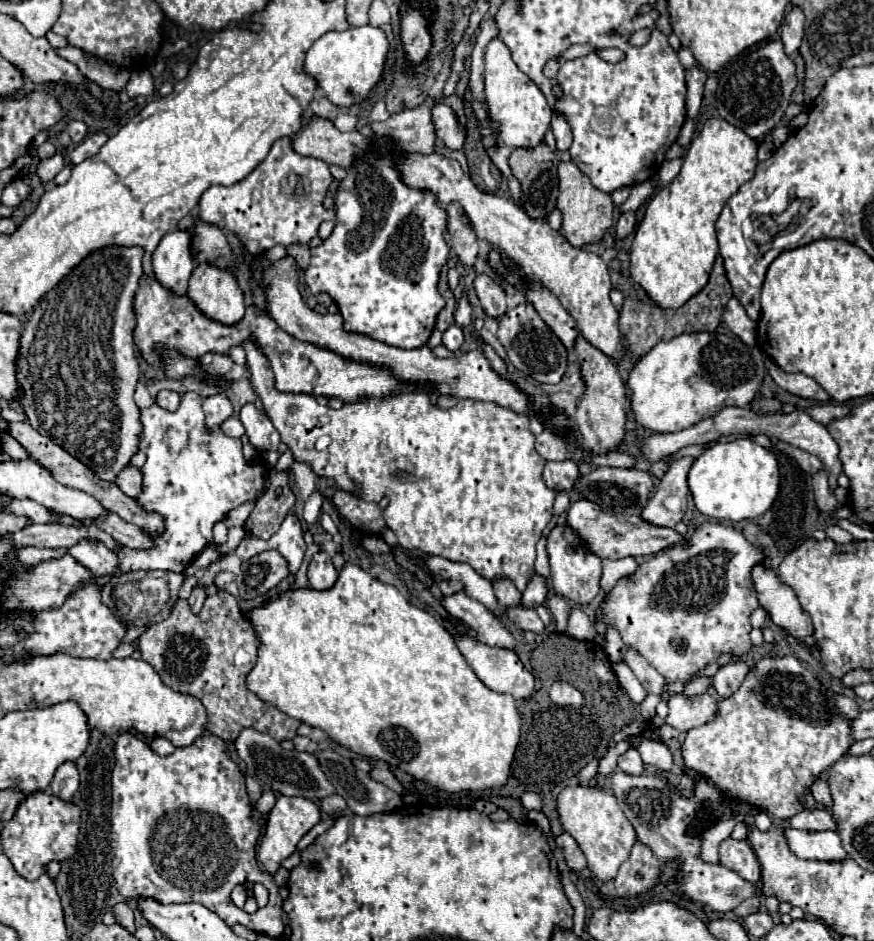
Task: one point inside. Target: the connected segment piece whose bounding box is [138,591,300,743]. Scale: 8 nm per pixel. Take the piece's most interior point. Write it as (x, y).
(208, 655)

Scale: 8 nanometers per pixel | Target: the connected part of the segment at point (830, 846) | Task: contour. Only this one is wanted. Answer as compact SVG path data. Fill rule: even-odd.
M792 827L784 829L788 845L800 859L816 861L838 861L846 859L846 851L840 843L840 837L834 831L798 831Z

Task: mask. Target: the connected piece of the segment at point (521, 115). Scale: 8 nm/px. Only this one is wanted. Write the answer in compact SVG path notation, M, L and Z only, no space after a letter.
M492 39L488 43L484 63L486 63L486 69L484 69L486 105L488 105L492 127L498 133L498 141L506 143L512 149L538 147L538 143L542 143L548 133L550 117L552 117L552 111L542 91L530 81L528 75L524 75L516 67L516 63L510 57L508 47L500 39Z

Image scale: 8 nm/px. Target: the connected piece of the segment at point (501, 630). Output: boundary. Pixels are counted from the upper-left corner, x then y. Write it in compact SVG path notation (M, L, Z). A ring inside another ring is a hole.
M466 593L444 597L442 605L450 615L456 615L472 631L476 631L478 643L512 649L512 651L516 649L518 639L504 627L504 623L500 619L494 619L494 615L490 615L490 611L482 607L482 603L470 599Z

